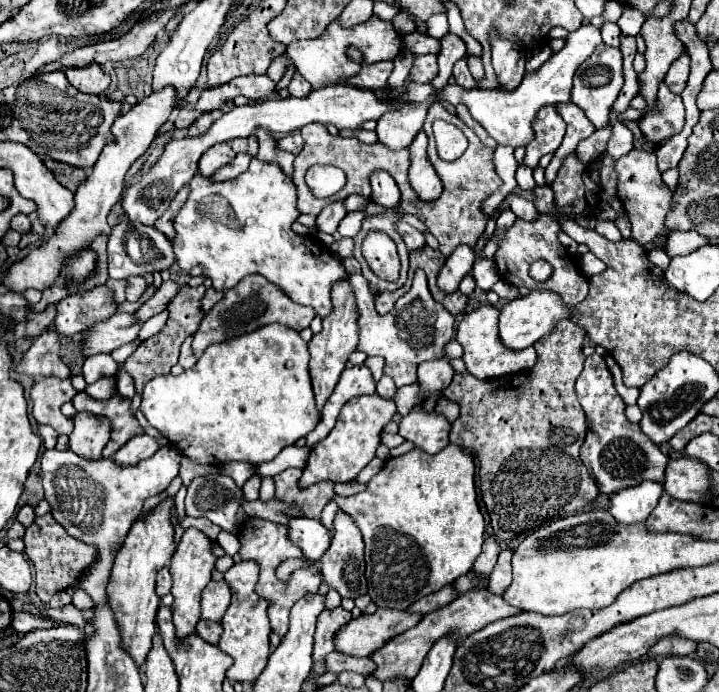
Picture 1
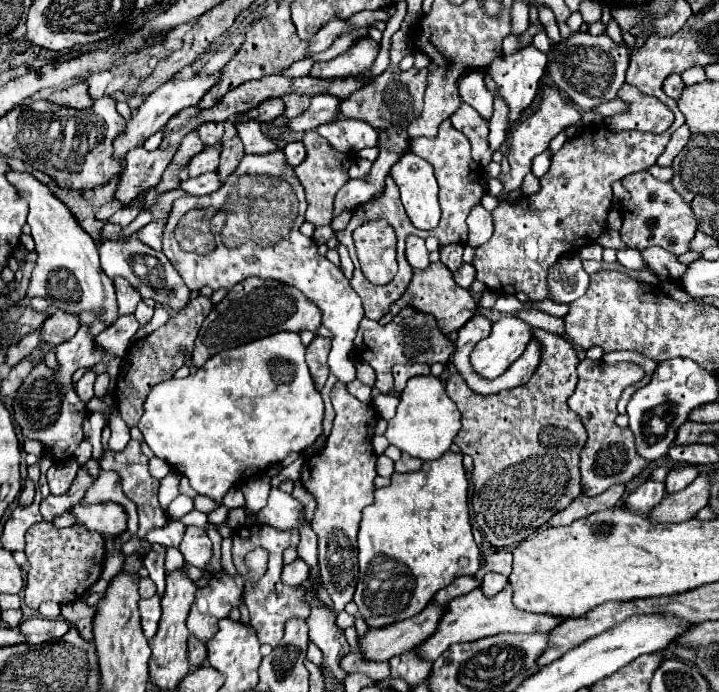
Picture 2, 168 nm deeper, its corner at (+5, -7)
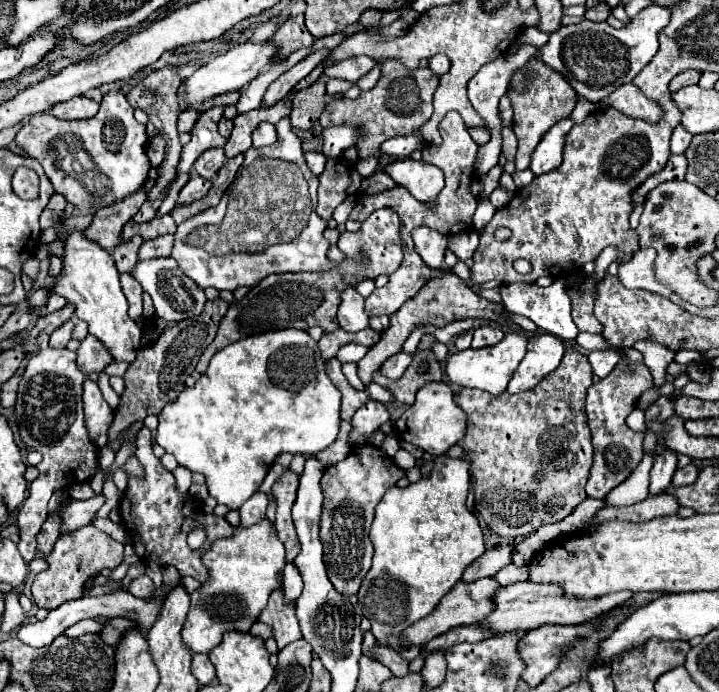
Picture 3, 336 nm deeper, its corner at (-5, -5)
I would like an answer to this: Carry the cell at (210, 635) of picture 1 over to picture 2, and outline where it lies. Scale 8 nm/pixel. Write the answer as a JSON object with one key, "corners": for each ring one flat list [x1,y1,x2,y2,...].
{"corners":[[189,638,189,664,191,668,199,668,203,666,207,660,207,652,205,652,205,642,197,640,197,638]]}

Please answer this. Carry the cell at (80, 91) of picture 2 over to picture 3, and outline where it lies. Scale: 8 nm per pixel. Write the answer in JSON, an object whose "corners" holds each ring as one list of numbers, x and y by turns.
{"corners":[[75,96,67,102,61,102,55,106,57,116,65,120,81,120,81,118,91,118,99,110,99,102,87,98,87,96]]}

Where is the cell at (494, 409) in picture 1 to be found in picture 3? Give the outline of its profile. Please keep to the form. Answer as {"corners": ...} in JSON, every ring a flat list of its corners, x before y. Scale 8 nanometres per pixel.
{"corners":[[567,346,559,368,547,374,533,390,493,396,479,388,461,388,455,394,455,402,467,412,467,434,459,446,463,446,465,456,471,458,469,470,477,478,475,510,495,534,513,540,525,538,543,524,563,520,587,496,585,482,593,462,593,446,585,414,585,394,591,384,591,364,587,356]]}

